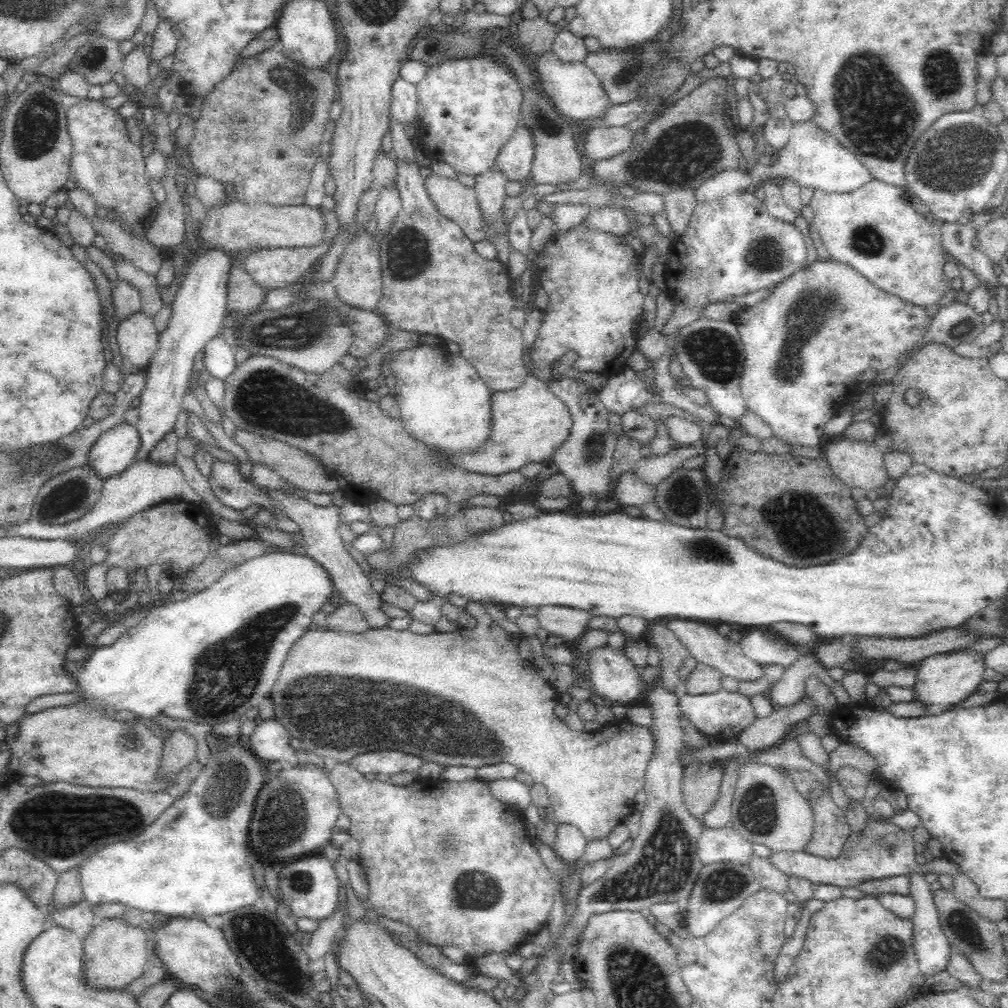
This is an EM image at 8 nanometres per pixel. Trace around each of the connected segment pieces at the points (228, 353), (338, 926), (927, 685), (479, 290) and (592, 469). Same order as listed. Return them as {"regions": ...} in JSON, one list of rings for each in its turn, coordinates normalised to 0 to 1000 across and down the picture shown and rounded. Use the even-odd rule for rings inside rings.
{"regions":[[[[219,331],[209,335],[200,348],[203,350],[202,361],[207,370],[224,377],[233,368],[233,346],[222,338]]],[[[333,905],[331,911],[325,911],[321,915],[316,915],[314,921],[310,925],[307,937],[300,938],[306,947],[306,951],[321,951],[327,940],[332,940],[332,932],[341,926],[339,920],[339,905]]],[[[944,646],[919,651],[909,659],[909,671],[907,681],[905,681],[907,692],[905,694],[921,707],[954,699],[958,692],[972,681],[977,663],[975,650],[970,647],[950,648],[950,646]]],[[[396,159],[395,161],[395,186],[397,186],[397,193],[399,193],[399,203],[398,208],[394,211],[389,224],[387,224],[384,230],[379,232],[379,239],[377,240],[376,246],[376,263],[377,263],[377,274],[378,274],[378,293],[373,301],[373,304],[370,306],[370,310],[379,315],[381,320],[390,328],[394,327],[406,327],[407,329],[415,329],[418,332],[433,332],[438,338],[450,338],[452,339],[457,346],[457,352],[463,356],[464,359],[468,360],[474,370],[482,376],[484,384],[489,388],[502,388],[508,385],[516,383],[524,374],[525,369],[523,366],[522,360],[522,344],[518,339],[517,328],[514,325],[511,325],[507,320],[504,313],[506,308],[509,306],[509,300],[507,295],[507,289],[510,284],[507,282],[507,276],[503,267],[503,264],[492,258],[484,258],[478,256],[478,253],[472,249],[472,238],[464,235],[460,231],[460,227],[456,225],[454,220],[447,218],[444,214],[438,212],[432,201],[427,196],[427,191],[423,187],[423,182],[419,176],[417,176],[414,165],[403,165]]],[[[562,374],[548,379],[545,384],[552,390],[554,395],[560,396],[560,399],[563,400],[563,403],[567,406],[567,414],[569,414],[565,435],[558,440],[558,444],[548,452],[545,458],[549,457],[554,460],[556,468],[560,469],[560,471],[565,475],[569,492],[572,490],[577,493],[591,491],[595,493],[595,496],[597,496],[597,494],[604,494],[603,488],[606,476],[604,474],[604,464],[608,455],[608,450],[610,449],[610,438],[612,436],[611,431],[607,430],[607,427],[605,427],[605,421],[603,420],[603,411],[605,409],[595,397],[594,389],[589,389],[587,385],[579,380],[579,378]]]]}

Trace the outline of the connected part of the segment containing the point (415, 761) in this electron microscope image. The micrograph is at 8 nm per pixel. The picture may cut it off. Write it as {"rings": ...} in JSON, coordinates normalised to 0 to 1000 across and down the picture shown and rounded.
{"rings":[[[389,742],[357,745],[347,752],[349,760],[359,768],[413,766],[419,756],[415,749]]]}

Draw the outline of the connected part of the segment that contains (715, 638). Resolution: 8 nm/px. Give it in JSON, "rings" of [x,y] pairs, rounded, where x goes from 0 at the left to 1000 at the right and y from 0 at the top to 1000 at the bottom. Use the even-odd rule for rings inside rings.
{"rings":[[[672,613],[662,614],[659,618],[676,635],[679,643],[690,652],[693,658],[701,659],[713,665],[717,670],[725,671],[732,676],[741,676],[743,680],[760,673],[760,660],[740,653],[735,646],[733,638],[724,635],[720,630],[714,630],[710,623],[700,621],[700,619],[692,619],[688,615],[681,617],[681,615],[673,615]]]}

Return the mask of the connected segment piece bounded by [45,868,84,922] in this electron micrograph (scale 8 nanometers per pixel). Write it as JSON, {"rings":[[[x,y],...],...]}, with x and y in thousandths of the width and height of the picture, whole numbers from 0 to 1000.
{"rings":[[[74,861],[60,866],[57,871],[56,881],[53,885],[53,892],[49,904],[45,907],[45,913],[54,915],[54,907],[73,901],[75,897],[82,895],[83,891],[80,887],[78,877],[76,877],[76,869]]]}

